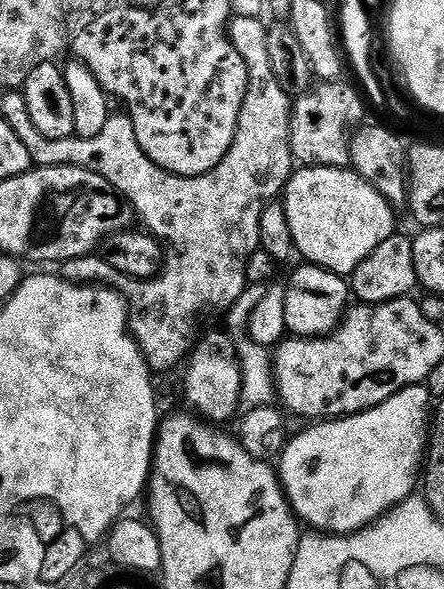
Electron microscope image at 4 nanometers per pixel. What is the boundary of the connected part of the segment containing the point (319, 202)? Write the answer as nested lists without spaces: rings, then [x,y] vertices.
[[[301,167],[283,190],[283,204],[287,211],[287,224],[291,226],[291,239],[294,250],[302,253],[304,260],[310,265],[329,269],[340,275],[351,275],[383,239],[392,237],[395,232],[393,226],[394,206],[367,179],[363,179],[352,168],[332,169],[331,167]]]

